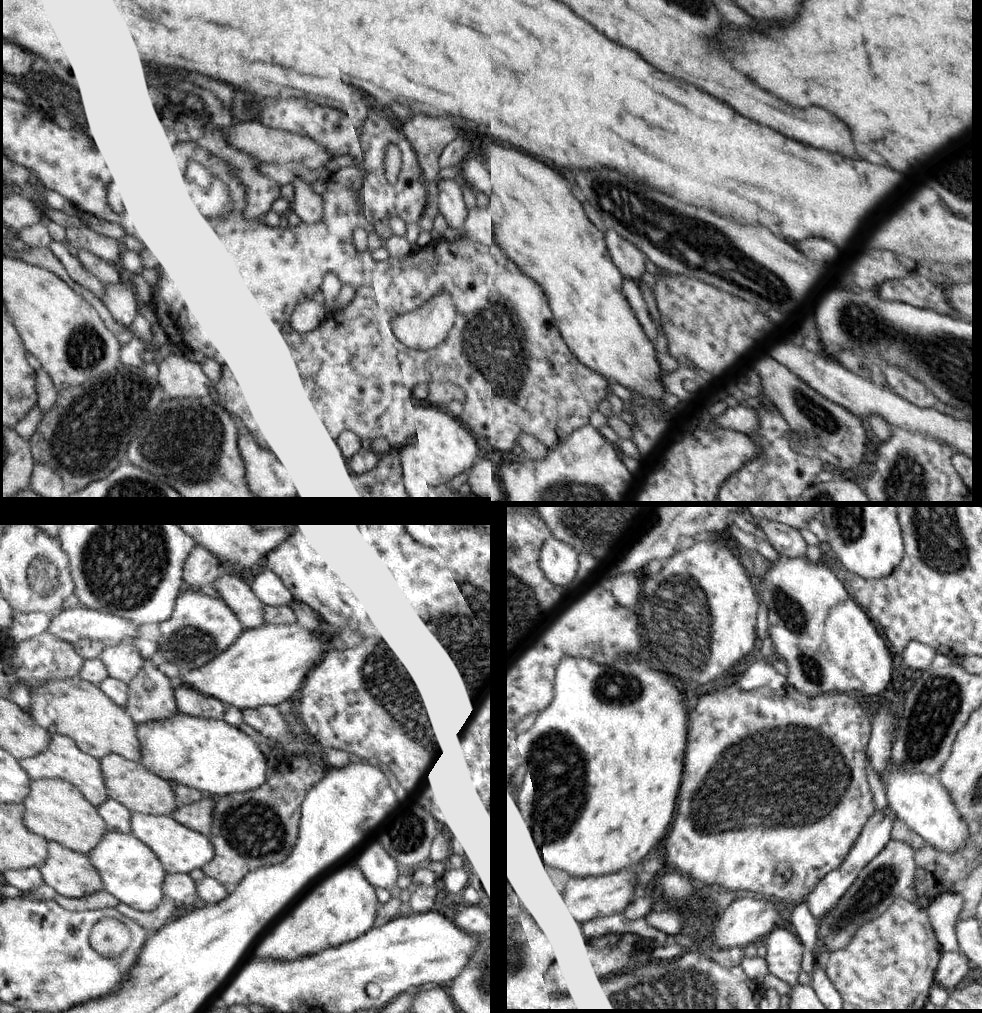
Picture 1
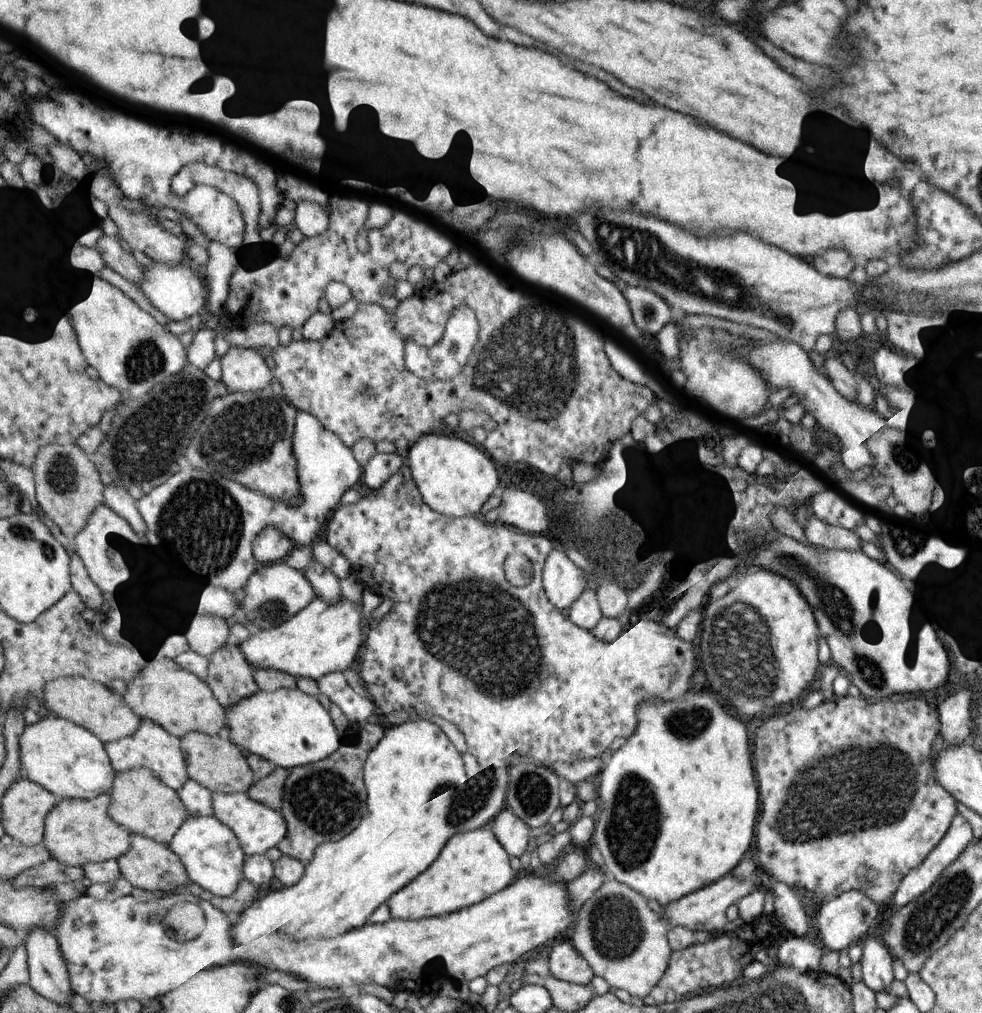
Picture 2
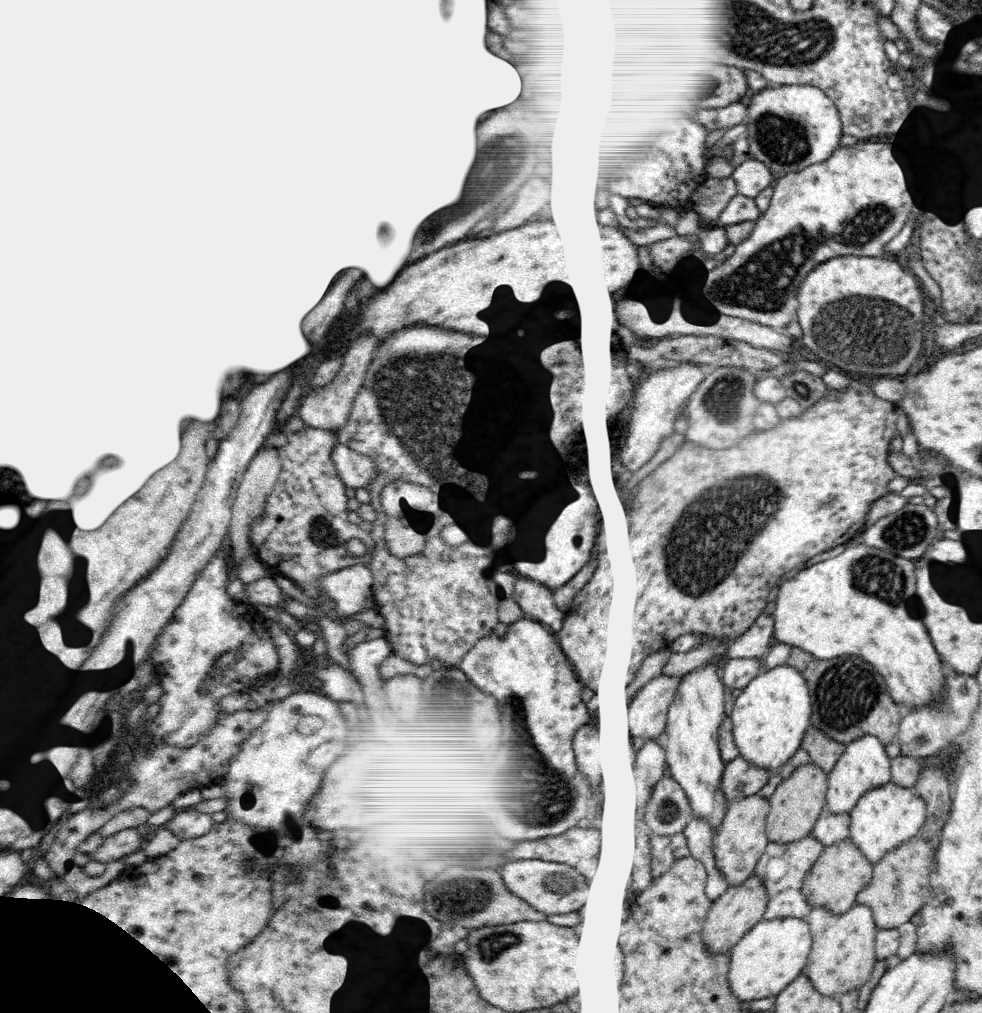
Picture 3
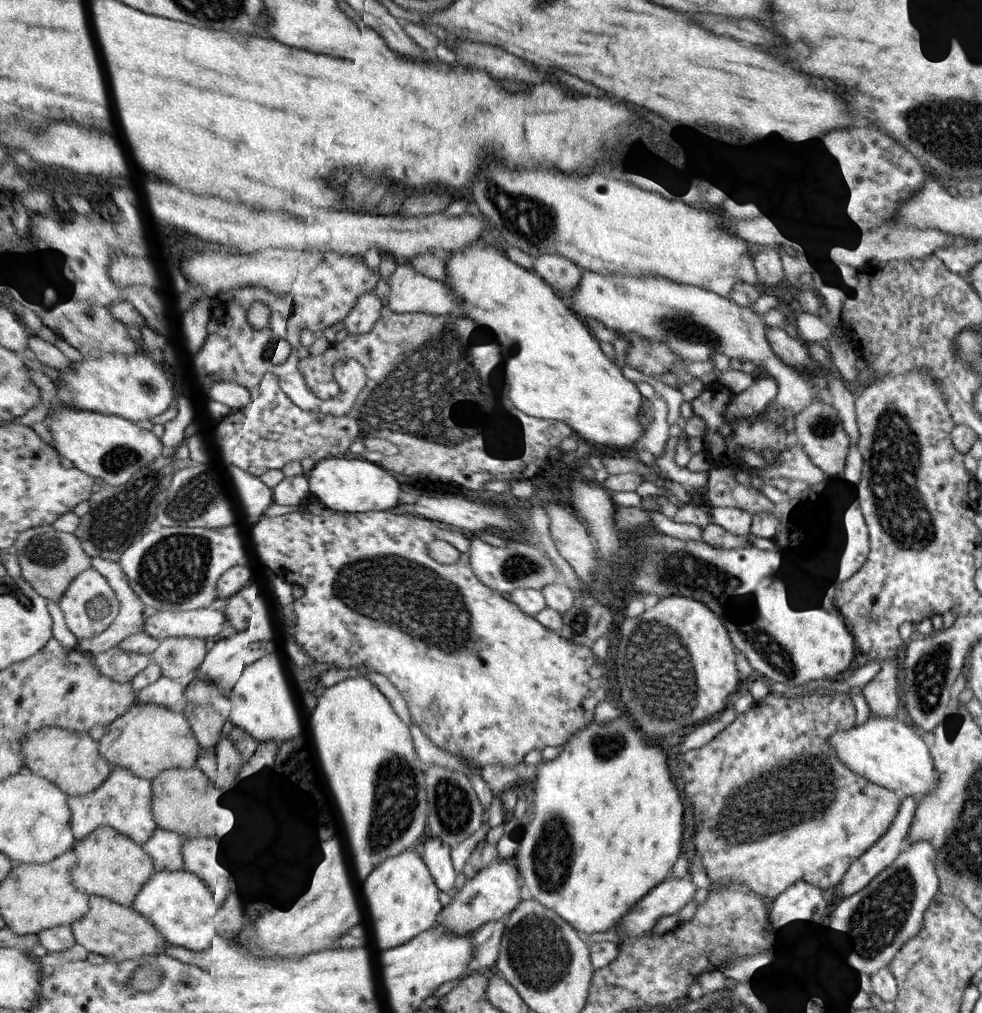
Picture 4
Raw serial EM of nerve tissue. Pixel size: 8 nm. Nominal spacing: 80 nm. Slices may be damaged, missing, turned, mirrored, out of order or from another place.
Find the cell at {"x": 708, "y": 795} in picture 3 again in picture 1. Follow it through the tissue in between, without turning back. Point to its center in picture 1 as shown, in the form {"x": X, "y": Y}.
{"x": 267, "y": 668}

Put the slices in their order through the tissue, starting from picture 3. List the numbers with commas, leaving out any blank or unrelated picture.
3, 4, 2, 1

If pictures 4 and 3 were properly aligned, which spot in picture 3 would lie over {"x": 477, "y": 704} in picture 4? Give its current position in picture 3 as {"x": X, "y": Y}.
{"x": 841, "y": 491}

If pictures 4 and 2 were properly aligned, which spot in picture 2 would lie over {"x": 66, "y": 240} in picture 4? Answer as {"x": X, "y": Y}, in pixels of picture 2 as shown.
{"x": 155, "y": 145}

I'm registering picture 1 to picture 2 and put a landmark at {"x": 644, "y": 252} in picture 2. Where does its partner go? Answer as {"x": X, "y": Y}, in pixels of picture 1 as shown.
{"x": 626, "y": 201}

